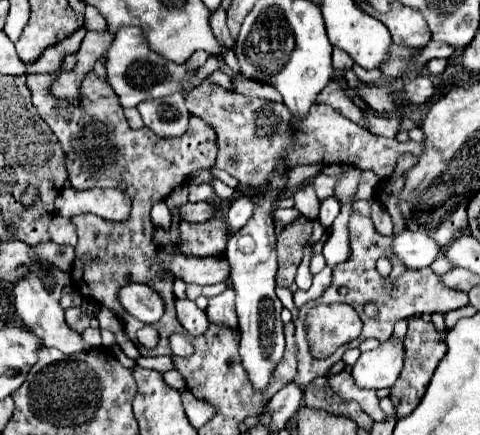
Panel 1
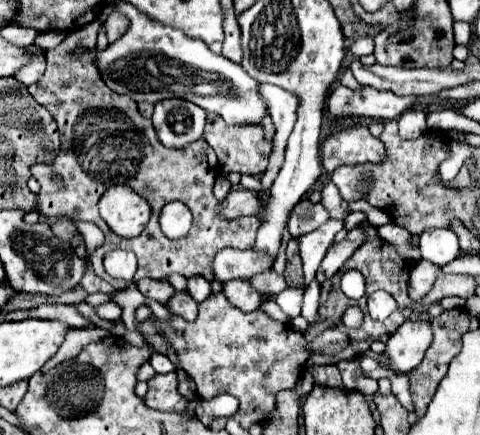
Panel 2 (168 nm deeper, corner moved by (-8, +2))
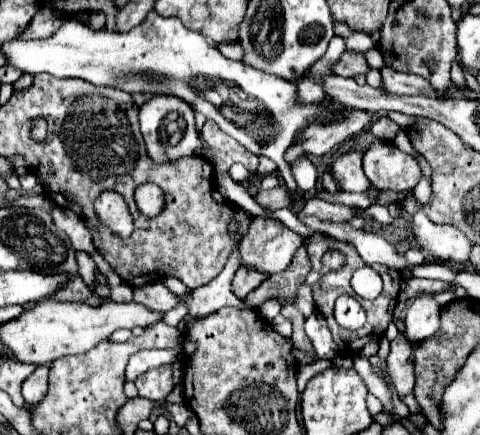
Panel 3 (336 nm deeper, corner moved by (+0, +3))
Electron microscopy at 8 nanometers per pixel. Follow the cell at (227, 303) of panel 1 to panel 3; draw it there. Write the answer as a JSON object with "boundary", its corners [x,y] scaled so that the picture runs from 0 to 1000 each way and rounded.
{"boundary":[[[500,614],[483,641],[483,674],[496,683],[496,687],[508,687],[521,669],[529,669],[546,646],[554,641],[550,628],[525,618],[525,614]]]}

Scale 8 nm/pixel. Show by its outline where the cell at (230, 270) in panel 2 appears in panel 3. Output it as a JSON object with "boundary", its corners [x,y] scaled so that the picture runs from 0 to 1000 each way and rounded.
{"boundary":[[[533,499],[521,517],[521,531],[496,563],[500,605],[542,618],[554,632],[583,628],[600,614],[629,554],[633,549],[608,526]]]}

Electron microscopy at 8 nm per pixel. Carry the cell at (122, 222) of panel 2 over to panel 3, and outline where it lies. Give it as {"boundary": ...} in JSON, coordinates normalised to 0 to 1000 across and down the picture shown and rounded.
{"boundary":[[[242,439],[208,444],[204,457],[196,462],[196,480],[200,480],[208,513],[221,517],[233,536],[242,536],[250,545],[267,545],[279,531],[275,490],[271,490],[258,453],[250,453],[250,444],[242,444]]]}

